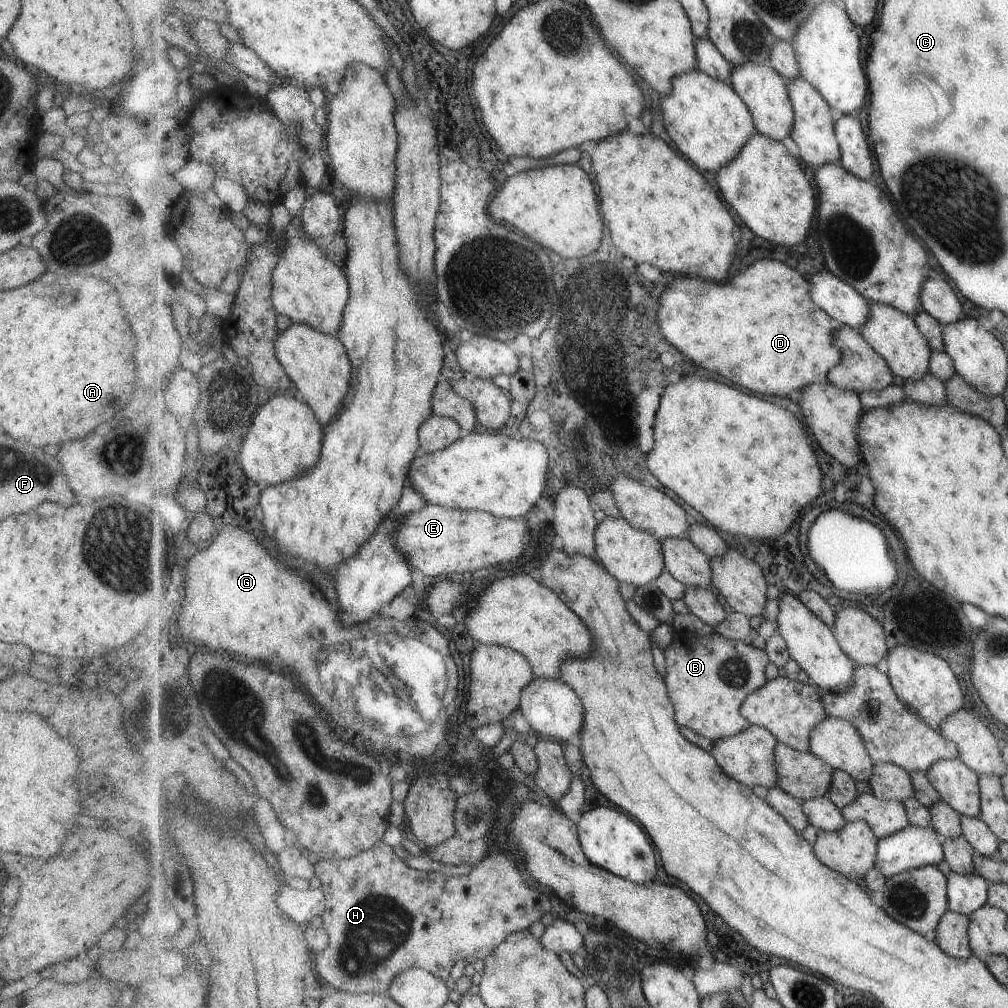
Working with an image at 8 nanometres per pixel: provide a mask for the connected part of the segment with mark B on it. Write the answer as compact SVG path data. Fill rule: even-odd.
M717 632L693 638L675 634L664 650L666 683L677 710L677 722L709 738L713 743L747 730L750 722L741 712L744 700L753 691L764 687L770 656L764 649L747 642L728 639Z

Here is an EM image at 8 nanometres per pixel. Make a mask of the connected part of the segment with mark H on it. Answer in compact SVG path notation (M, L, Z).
M379 841L373 848L358 853L357 856L347 857L342 859L323 859L315 864L316 876L321 880L321 888L326 896L326 907L321 917L323 918L322 926L329 933L330 943L329 946L316 954L316 974L328 982L337 991L345 991L353 994L369 993L372 995L388 994L388 990L392 987L393 979L410 968L424 968L435 976L441 977L443 980L449 978L452 966L455 966L459 960L472 961L477 958L482 959L484 962L488 956L491 956L496 948L503 944L508 939L509 935L514 932L522 931L531 928L537 920L541 921L542 918L551 912L553 904L551 898L543 892L535 892L527 880L523 878L523 874L519 872L517 860L511 858L509 854L497 854L494 852L488 854L473 868L468 875L457 876L447 875L438 871L422 871L407 866L404 860L395 854L395 850L384 841Z

